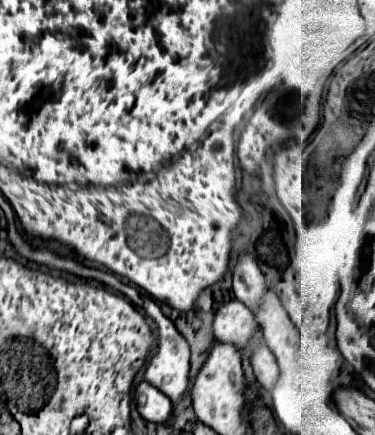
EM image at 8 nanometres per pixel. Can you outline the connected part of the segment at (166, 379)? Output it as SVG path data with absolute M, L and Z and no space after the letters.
M155 304L155 312L151 310L147 314L151 314L153 320L157 322L157 326L159 326L159 344L157 344L157 348L155 348L149 364L147 364L145 380L151 386L155 386L159 392L163 392L171 402L179 402L185 396L187 388L189 388L189 372L191 372L191 364L189 364L189 356L191 356L189 344L177 332L175 324L167 316L163 316L163 312L161 312L161 308L157 304Z

